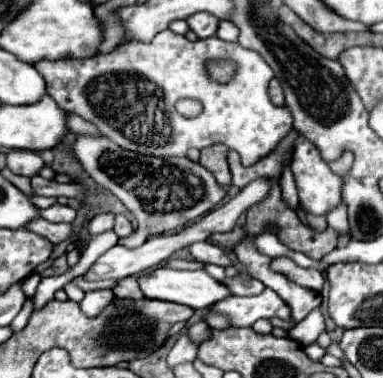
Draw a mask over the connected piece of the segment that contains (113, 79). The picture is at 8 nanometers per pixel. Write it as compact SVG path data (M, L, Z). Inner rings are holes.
M166 29L150 43L128 41L106 55L90 59L42 59L34 65L46 79L48 95L62 109L82 115L122 149L144 155L180 157L190 147L202 149L224 143L238 151L244 167L250 167L270 155L280 139L292 131L294 123L290 109L286 105L276 107L268 97L268 83L274 77L270 65L256 51L216 37L192 43ZM208 59L232 59L236 73L228 83L218 83L206 71ZM182 97L198 99L204 105L202 113L194 119L182 117L174 109L174 101Z

